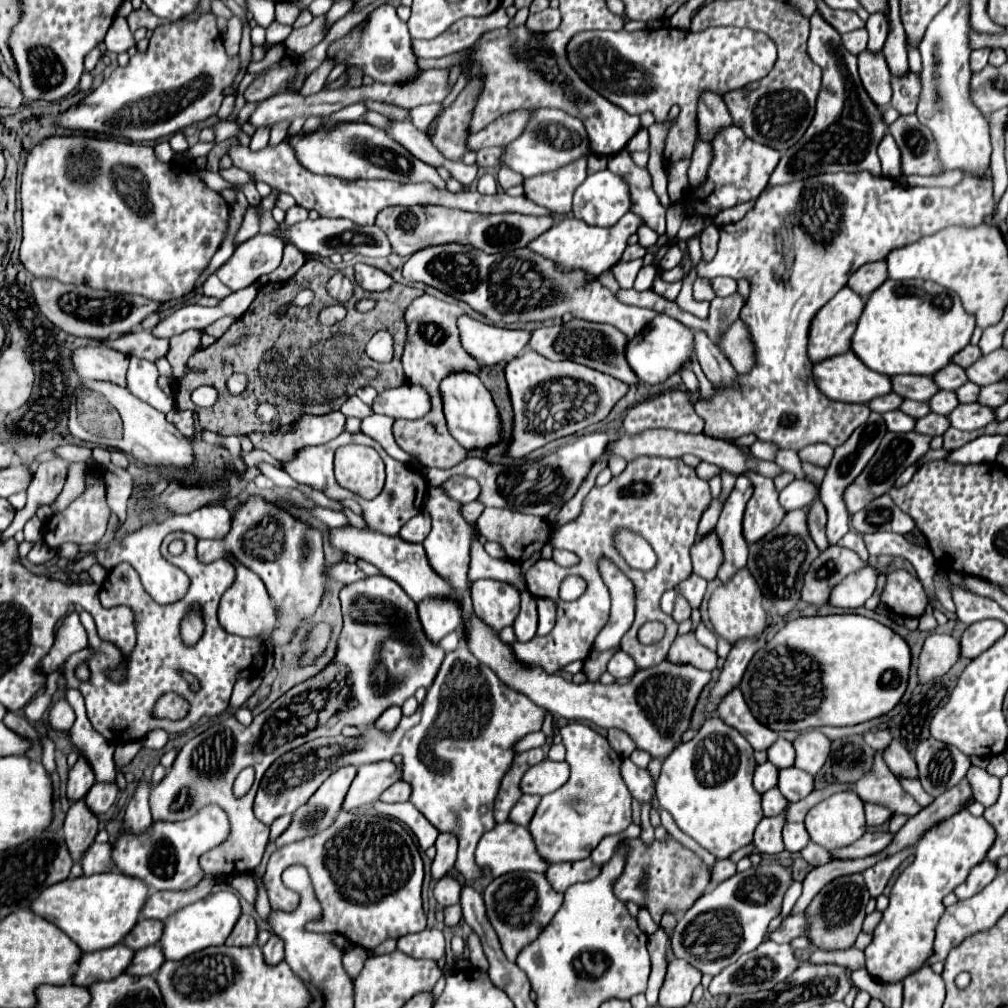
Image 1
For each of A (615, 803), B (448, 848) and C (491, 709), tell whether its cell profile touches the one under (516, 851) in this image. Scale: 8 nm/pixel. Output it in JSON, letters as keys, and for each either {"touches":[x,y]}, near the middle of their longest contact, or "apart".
{"A":{"touches":[535,846]},"B":"apart","C":{"touches":[476,847]}}

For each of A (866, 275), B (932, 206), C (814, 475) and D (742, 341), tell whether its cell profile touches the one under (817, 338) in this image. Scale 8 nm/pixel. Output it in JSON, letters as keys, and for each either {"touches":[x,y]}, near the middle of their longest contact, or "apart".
{"A":{"touches":[856,292]},"B":{"touches":[810,324]},"C":"apart","D":"apart"}

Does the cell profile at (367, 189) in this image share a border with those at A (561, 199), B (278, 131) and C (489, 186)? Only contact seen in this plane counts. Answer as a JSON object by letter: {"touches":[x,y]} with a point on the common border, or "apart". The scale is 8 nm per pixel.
{"A":{"touches":[538,204]},"B":{"touches":[275,145]},"C":{"touches":[485,194]}}

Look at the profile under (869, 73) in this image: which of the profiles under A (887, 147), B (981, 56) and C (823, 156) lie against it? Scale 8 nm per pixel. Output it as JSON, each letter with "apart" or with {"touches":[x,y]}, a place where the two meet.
{"A":"apart","B":"apart","C":{"touches":[864,87]}}

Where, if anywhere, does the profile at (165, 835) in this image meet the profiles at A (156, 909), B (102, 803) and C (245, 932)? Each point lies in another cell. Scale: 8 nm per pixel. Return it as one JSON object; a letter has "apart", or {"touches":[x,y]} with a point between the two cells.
{"A":{"touches":[178,890]},"B":"apart","C":"apart"}

